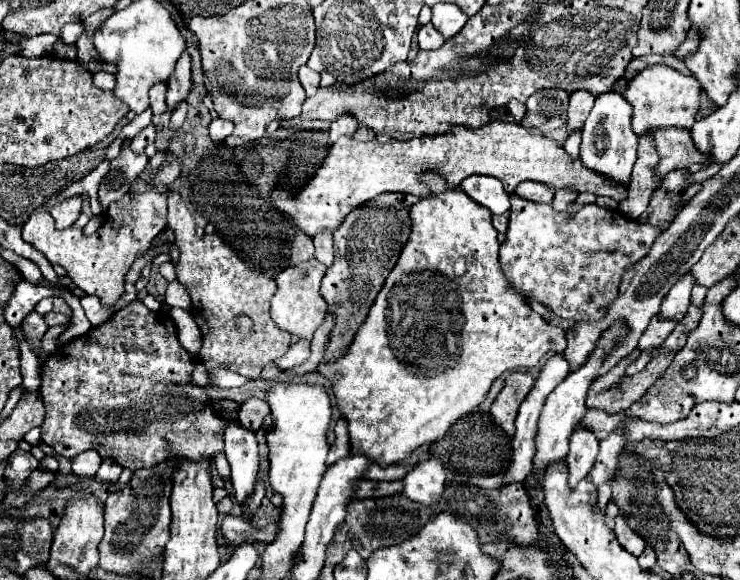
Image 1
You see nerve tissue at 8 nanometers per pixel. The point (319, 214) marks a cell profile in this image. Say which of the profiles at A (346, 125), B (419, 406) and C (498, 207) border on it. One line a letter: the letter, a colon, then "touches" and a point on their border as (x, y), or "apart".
A: touches (340, 137)
B: touches (430, 186)
C: touches (488, 176)

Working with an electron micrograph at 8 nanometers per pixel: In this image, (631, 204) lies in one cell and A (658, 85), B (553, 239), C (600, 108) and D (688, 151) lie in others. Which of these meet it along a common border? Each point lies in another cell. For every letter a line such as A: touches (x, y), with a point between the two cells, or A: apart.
A: touches (645, 130)
B: touches (625, 216)
C: touches (635, 161)
D: touches (657, 153)

